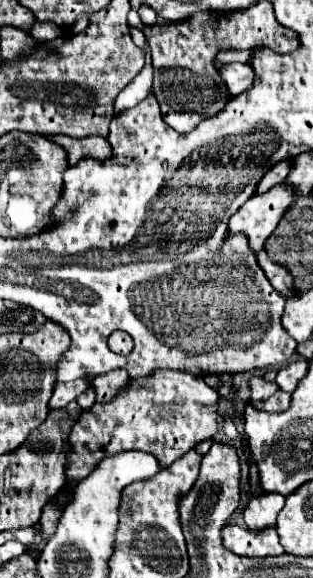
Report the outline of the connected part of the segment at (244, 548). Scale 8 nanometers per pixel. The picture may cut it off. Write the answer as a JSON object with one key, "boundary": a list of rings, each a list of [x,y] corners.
{"boundary":[[[225,525],[221,529],[221,539],[223,545],[237,555],[263,558],[285,553],[276,528],[266,529],[258,535],[251,534],[247,529],[237,525]]]}

